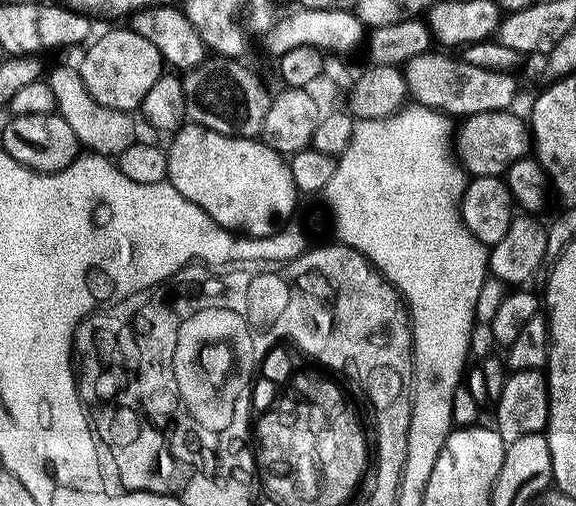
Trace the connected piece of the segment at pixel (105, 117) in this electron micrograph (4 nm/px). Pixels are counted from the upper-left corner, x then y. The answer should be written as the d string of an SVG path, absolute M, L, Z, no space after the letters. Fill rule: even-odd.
M58 66L48 74L48 85L54 93L57 113L69 123L71 130L79 138L81 145L95 155L117 157L127 146L137 143L136 119L131 113L102 106L86 90L77 67Z

